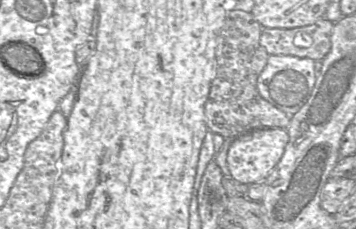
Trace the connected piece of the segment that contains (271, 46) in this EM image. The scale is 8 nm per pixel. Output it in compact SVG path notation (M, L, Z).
M325 17L314 24L296 28L263 28L261 45L269 55L292 55L299 58L323 60L331 50L331 35L334 22Z

